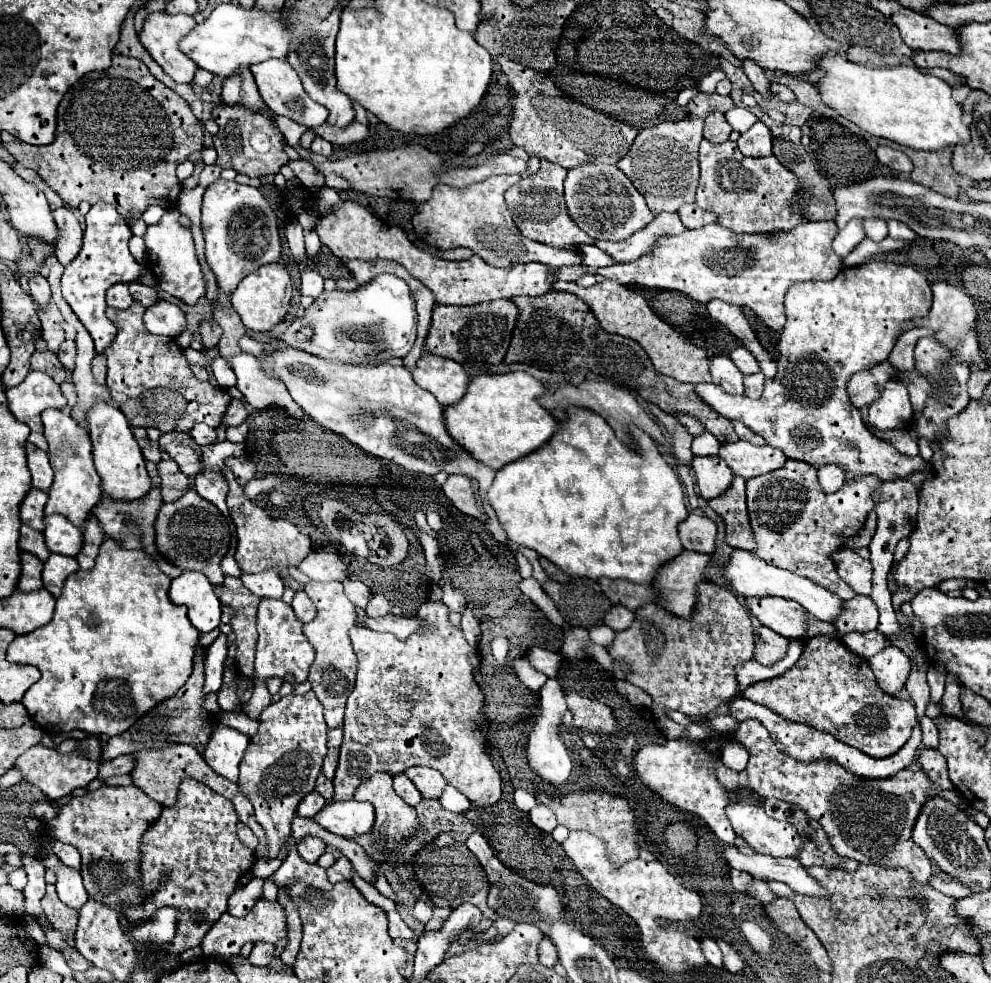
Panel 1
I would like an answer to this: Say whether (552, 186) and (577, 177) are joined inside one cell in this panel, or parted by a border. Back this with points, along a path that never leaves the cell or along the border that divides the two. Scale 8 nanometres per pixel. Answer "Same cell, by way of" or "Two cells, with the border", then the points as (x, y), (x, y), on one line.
Two cells, with the border (567, 171), (567, 176), (564, 180), (564, 196), (568, 212), (580, 225), (580, 228), (597, 241)

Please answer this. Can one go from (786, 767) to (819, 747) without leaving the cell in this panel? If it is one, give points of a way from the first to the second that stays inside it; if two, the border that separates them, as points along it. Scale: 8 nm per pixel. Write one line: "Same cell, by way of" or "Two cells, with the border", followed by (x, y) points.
Two cells, with the border (759, 720), (768, 729), (778, 750), (781, 750), (784, 754), (802, 762), (840, 764), (842, 768), (845, 768), (845, 771), (864, 779)

